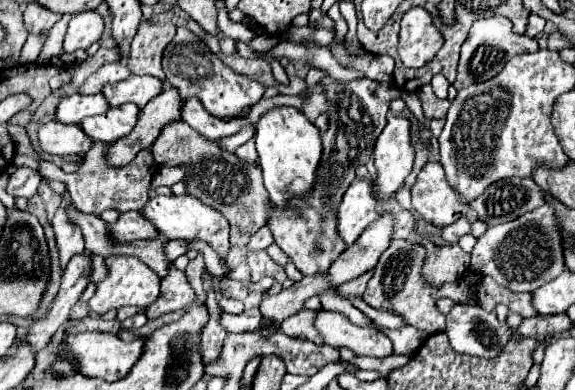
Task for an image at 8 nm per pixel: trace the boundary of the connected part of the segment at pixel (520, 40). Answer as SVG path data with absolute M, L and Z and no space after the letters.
M489 17L489 19L479 19L473 23L467 41L461 47L461 59L457 67L457 79L453 81L455 89L463 89L471 83L483 83L491 77L495 77L505 63L519 53L533 53L537 51L537 41L529 39L525 35L517 35L511 31L511 21L505 17Z

